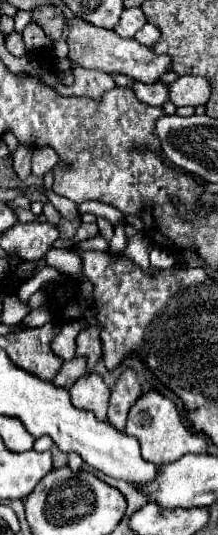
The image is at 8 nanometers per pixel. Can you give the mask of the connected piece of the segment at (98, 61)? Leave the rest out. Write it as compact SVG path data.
M82 19L70 21L70 35L68 35L68 57L76 61L80 67L86 69L98 69L110 75L128 75L142 83L156 83L166 71L170 71L172 59L168 55L156 55L150 47L140 45L136 39L122 39L112 29L100 29L96 25L90 25Z

